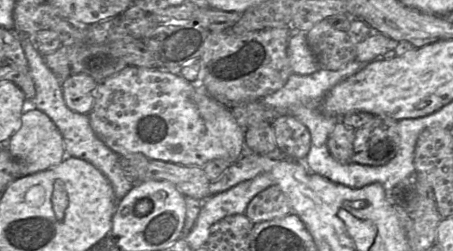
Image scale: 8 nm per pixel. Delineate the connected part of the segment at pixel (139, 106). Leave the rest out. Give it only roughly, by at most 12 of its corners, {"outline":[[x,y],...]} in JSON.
{"outline":[[127,66],[88,118],[120,157],[233,164],[245,130],[203,84]]}

